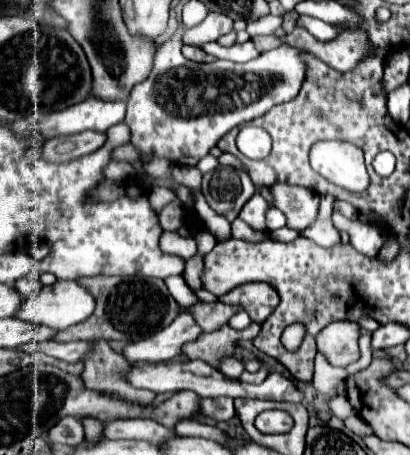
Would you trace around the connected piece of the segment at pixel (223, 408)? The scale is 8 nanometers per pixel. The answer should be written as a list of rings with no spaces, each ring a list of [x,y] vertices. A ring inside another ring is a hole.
[[[202,398],[200,416],[216,422],[228,422],[234,416],[234,402],[232,398]]]

